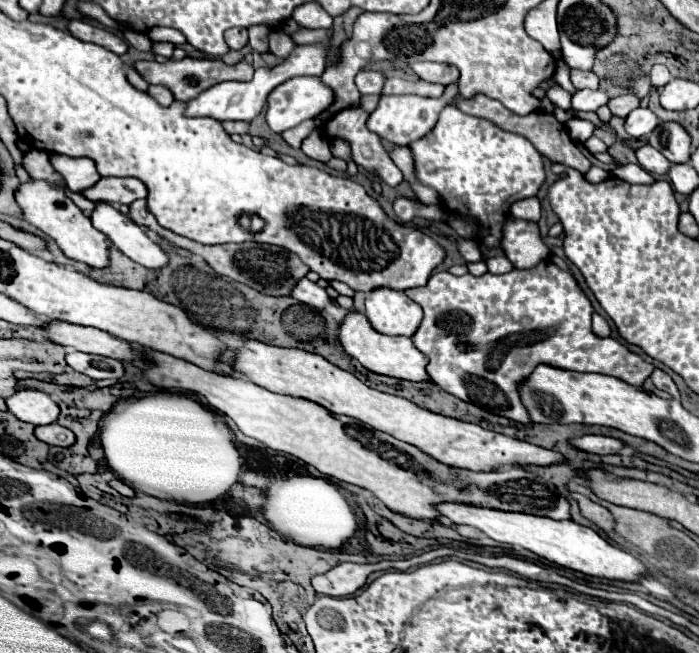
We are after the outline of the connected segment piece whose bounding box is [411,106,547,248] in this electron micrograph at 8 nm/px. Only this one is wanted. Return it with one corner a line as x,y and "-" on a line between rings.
445,106
441,110
437,126
425,138
421,138
419,142
413,142
411,150
413,150
413,156
415,156
417,178
425,186
431,186
439,192
441,204
447,210
451,210
459,216
467,216
473,222
477,222
479,240
485,248
499,248
501,236
503,236
503,226
505,226
505,222
511,214
509,212
511,204
517,202
517,200
537,196
539,188
543,186
543,182
547,178
541,154
533,148
533,144
529,140
525,140
519,134
505,132
505,130
497,128
493,122
487,122
483,118
467,116
457,106

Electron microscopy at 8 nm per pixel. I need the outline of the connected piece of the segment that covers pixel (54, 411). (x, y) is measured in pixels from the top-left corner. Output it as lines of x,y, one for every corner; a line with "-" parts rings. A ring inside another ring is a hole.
17,390
5,402
15,418
35,426
53,424
59,416
59,406
51,400
49,394
39,390

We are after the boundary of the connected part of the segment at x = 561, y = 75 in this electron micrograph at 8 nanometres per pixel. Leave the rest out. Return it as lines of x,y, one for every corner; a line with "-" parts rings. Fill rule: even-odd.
557,56
557,72
555,72
555,80
569,92
569,94
575,94
575,86
571,84
571,80
569,80
569,70
565,68
567,64

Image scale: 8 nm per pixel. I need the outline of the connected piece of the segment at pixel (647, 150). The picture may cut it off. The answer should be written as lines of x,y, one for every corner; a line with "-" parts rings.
649,144
637,148
637,160
639,160
639,166
649,174
667,174
671,166
669,162
665,162
665,156
657,154
657,150
653,150
653,146

